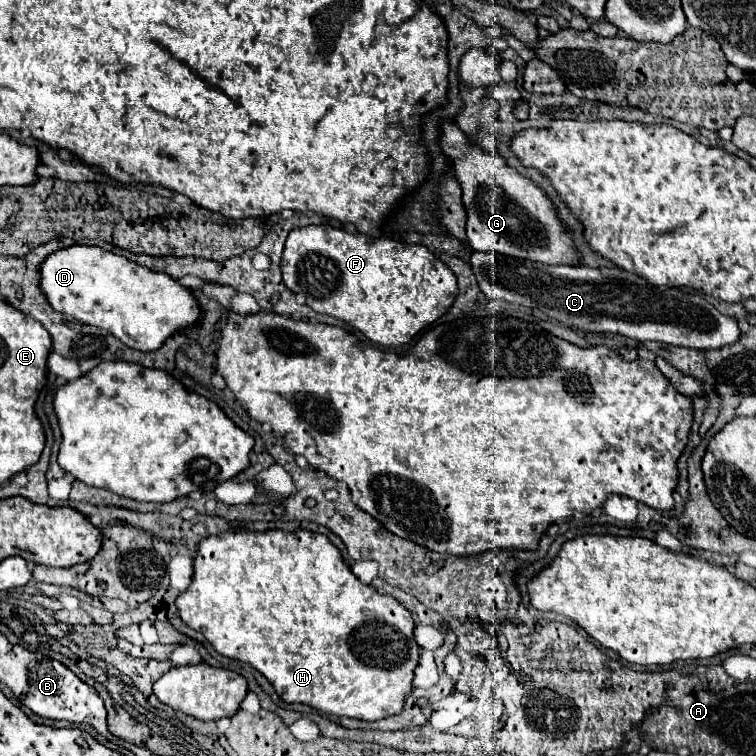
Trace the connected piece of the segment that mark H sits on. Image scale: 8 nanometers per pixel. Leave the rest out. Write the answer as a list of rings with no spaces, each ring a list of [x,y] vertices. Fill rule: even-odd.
[[[266,530],[266,532],[244,532],[244,534],[242,532],[222,532],[222,534],[216,534],[216,536],[206,536],[198,544],[198,552],[196,552],[196,558],[194,558],[192,582],[176,598],[176,608],[178,608],[178,616],[184,620],[184,624],[202,632],[204,638],[212,644],[212,648],[218,654],[222,654],[226,658],[246,662],[252,668],[256,668],[260,674],[264,674],[266,680],[274,686],[276,694],[284,702],[300,702],[300,704],[308,704],[316,710],[322,710],[326,714],[348,716],[348,718],[372,722],[372,720],[380,720],[380,718],[398,714],[404,706],[406,694],[412,690],[414,668],[418,664],[418,644],[412,638],[412,628],[414,628],[412,614],[398,600],[376,592],[368,584],[362,584],[352,574],[352,570],[344,564],[338,548],[324,534],[308,532],[308,530],[296,530],[296,532]]]

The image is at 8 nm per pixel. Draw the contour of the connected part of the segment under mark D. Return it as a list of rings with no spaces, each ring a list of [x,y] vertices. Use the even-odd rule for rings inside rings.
[[[68,246],[40,264],[40,290],[60,314],[104,328],[134,350],[158,350],[164,340],[200,318],[190,290],[164,272],[154,272],[98,246]]]

